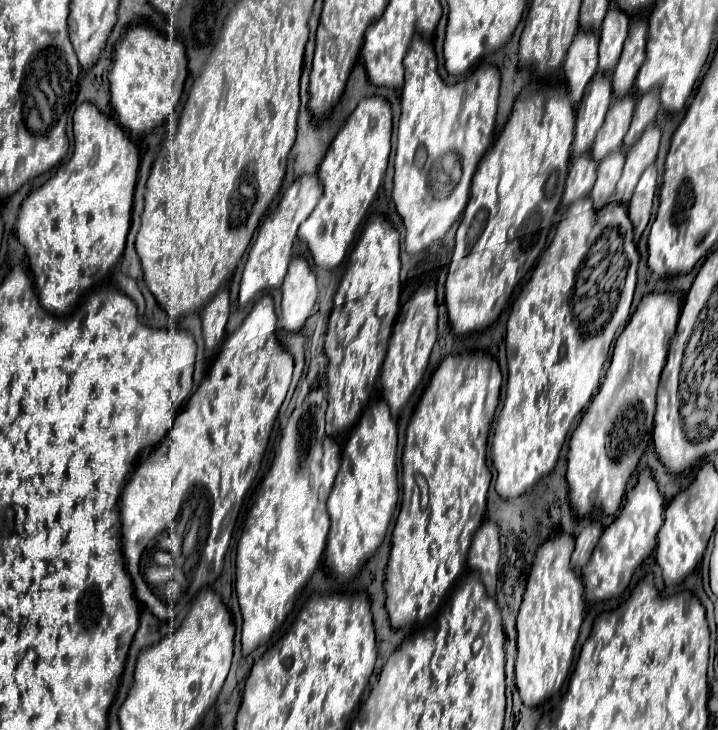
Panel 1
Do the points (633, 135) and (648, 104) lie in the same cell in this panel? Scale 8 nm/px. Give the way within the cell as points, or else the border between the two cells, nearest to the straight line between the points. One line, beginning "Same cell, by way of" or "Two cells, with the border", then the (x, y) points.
Same cell, by way of (642, 119)

